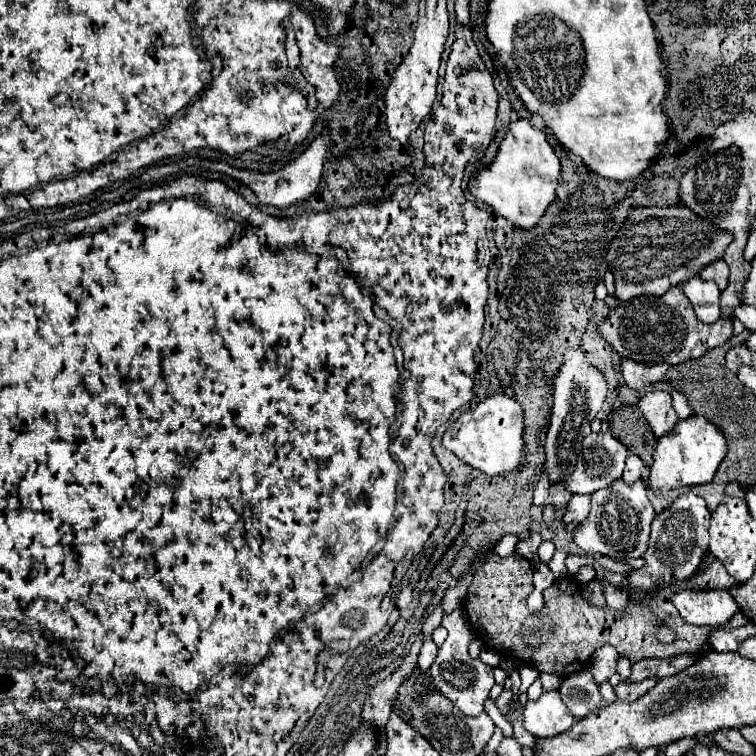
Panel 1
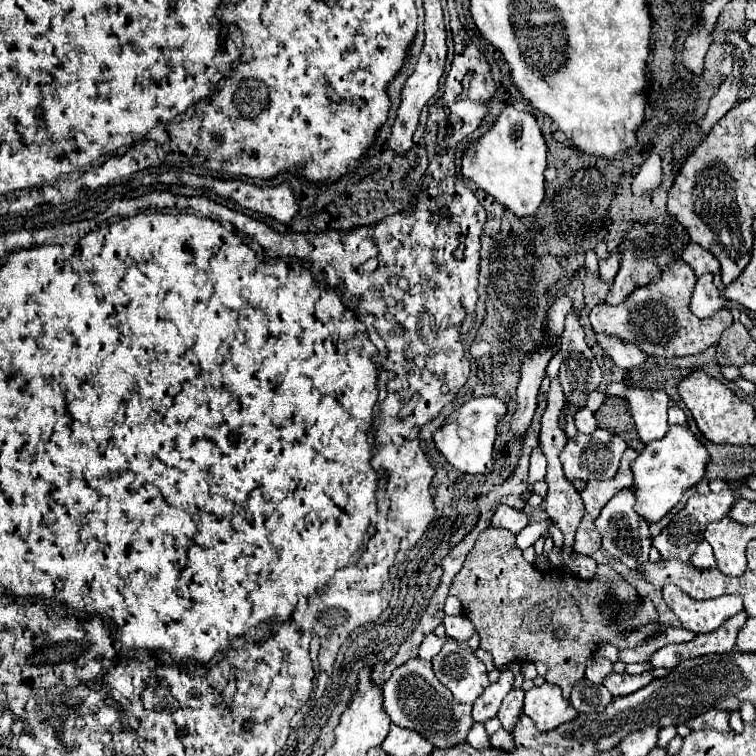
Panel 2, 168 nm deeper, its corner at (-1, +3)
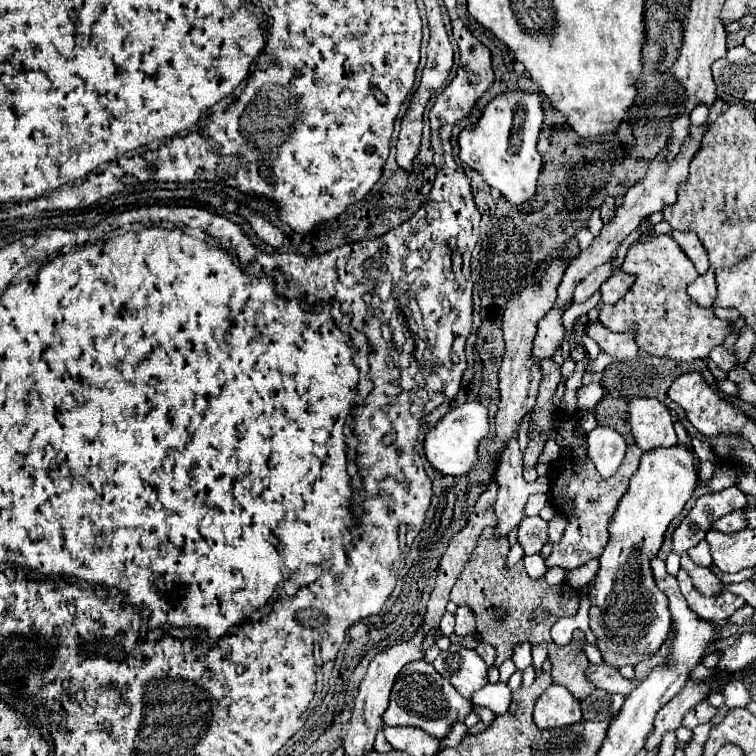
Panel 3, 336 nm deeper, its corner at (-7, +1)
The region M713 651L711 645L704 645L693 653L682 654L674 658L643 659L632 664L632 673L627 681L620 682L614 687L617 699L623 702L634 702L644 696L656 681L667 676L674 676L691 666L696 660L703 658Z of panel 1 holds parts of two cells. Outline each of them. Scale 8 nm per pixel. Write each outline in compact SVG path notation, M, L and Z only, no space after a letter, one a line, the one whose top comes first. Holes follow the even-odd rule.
M704 645L693 651L693 653L682 654L674 658L650 658L643 659L635 664L632 664L632 673L628 677L627 682L640 683L646 679L665 678L667 676L674 676L677 672L681 672L691 666L696 660L703 658L713 651L711 645Z
M646 679L640 683L623 681L614 687L617 699L623 702L634 702L644 696L650 688L655 686L657 679Z

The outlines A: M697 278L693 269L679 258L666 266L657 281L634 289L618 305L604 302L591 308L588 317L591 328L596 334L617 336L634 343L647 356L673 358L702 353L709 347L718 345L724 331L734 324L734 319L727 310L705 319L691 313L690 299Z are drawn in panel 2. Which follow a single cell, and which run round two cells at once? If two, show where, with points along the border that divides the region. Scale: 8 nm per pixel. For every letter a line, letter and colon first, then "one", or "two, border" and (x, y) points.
A: one

